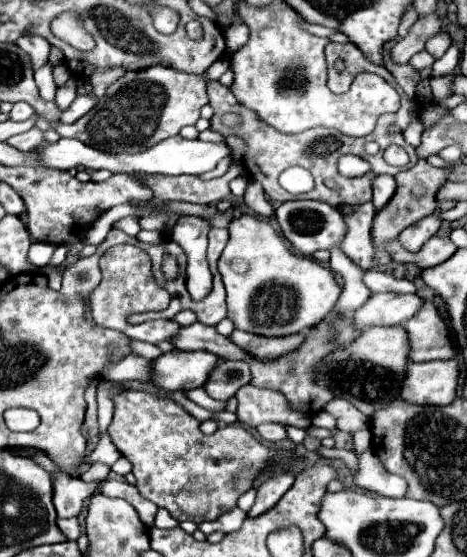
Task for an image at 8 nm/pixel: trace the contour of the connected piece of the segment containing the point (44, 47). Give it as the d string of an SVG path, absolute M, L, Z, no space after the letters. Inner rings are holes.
M24 35L16 41L30 57L34 63L34 69L38 69L40 65L44 65L48 61L48 51L50 51L50 43L38 35Z

